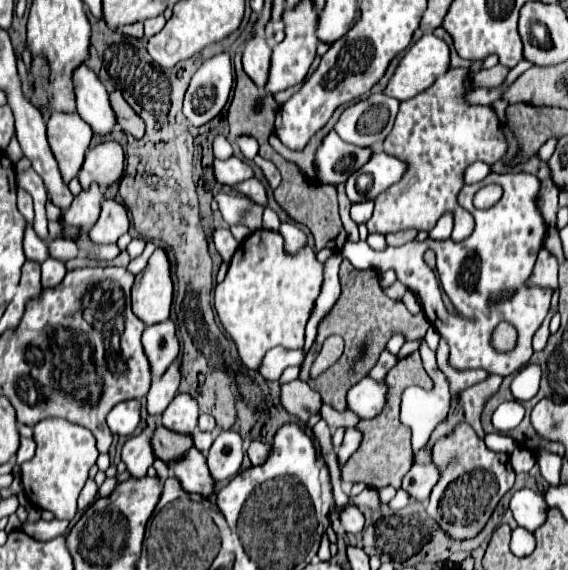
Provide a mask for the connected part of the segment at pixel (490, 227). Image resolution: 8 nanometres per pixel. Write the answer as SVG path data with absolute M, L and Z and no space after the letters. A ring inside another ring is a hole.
M490 173L484 181L474 185L464 185L462 191L458 193L460 207L470 211L476 221L472 235L466 237L464 241L454 243L452 239L446 241L426 239L420 243L410 241L402 247L386 247L384 251L374 251L364 241L358 243L348 241L342 249L342 257L348 257L356 269L378 269L380 273L384 273L386 269L393 269L400 282L418 293L418 271L426 271L426 269L430 271L430 267L424 261L424 251L434 249L440 285L448 295L450 303L454 305L454 309L458 311L458 315L448 313L444 305L424 307L424 313L432 323L432 327L442 335L442 339L446 339L450 347L450 365L456 369L486 369L488 373L498 373L502 377L512 375L522 365L526 365L528 359L532 357L534 353L532 337L542 325L552 299L552 293L546 289L526 287L526 279L534 269L538 251L542 249L544 235L546 235L546 223L534 205L538 189L540 189L540 181L530 173L502 173L502 175ZM488 183L502 185L504 195L498 201L498 205L486 211L478 211L472 205L472 197L480 187ZM508 287L516 289L512 299L492 307L486 303L492 293L498 293ZM500 321L510 321L518 331L518 345L510 353L498 353L490 345L492 329Z

